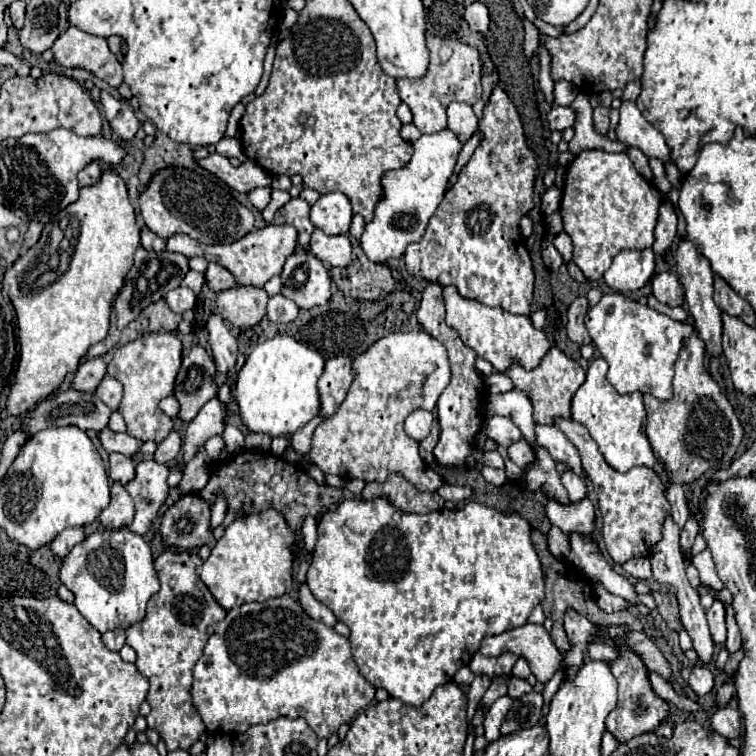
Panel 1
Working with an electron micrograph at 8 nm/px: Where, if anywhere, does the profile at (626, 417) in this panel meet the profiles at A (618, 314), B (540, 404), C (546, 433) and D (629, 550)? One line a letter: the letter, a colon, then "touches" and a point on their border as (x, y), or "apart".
A: touches (611, 383)
B: touches (575, 392)
C: apart
D: touches (629, 468)

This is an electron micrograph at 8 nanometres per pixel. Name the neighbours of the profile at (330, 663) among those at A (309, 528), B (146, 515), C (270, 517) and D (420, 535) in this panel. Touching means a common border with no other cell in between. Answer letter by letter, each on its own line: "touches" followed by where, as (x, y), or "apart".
A: apart
B: apart
C: touches (257, 601)
D: touches (357, 666)

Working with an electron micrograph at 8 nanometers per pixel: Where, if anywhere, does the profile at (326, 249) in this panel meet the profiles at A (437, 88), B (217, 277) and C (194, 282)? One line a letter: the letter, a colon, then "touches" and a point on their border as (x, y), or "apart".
A: apart
B: apart
C: apart

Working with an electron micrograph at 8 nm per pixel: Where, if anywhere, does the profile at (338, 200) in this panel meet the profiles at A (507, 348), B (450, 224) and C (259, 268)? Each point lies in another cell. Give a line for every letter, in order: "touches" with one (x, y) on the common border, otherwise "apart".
A: apart
B: apart
C: apart

